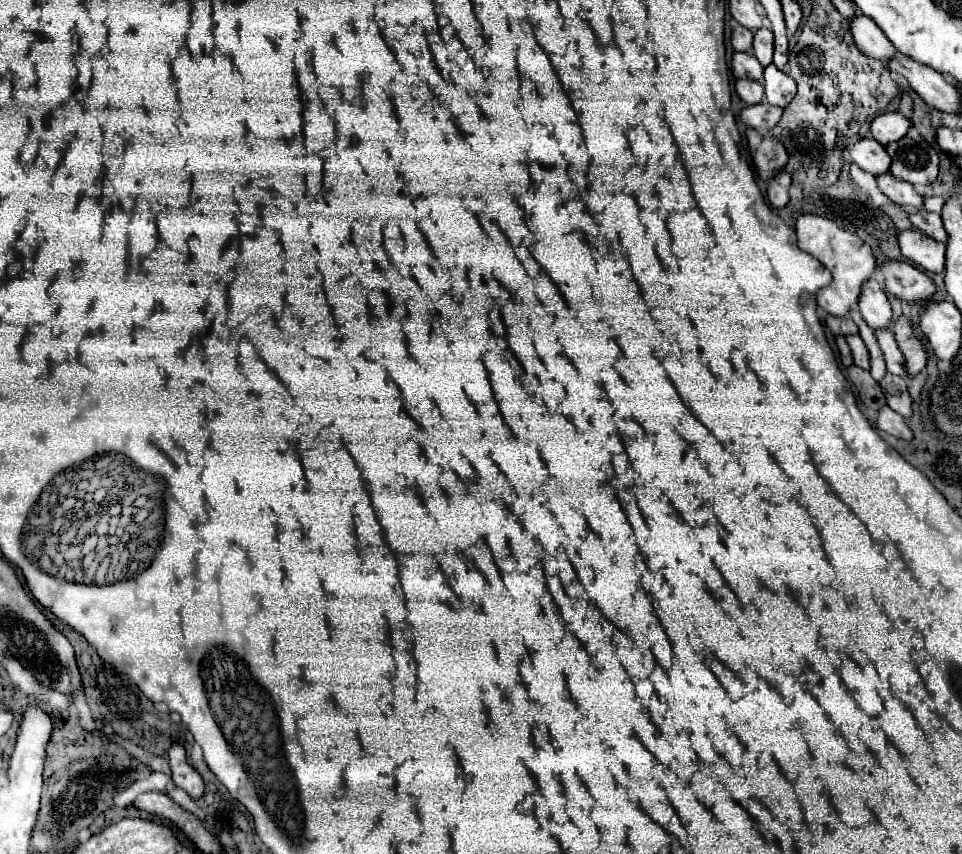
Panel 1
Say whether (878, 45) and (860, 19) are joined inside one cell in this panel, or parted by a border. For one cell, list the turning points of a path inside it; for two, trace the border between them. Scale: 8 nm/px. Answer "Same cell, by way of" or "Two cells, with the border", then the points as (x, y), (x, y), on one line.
Same cell, by way of (879, 44)

